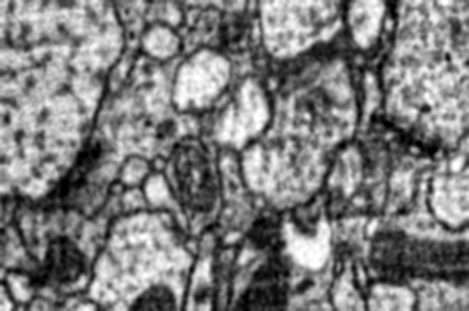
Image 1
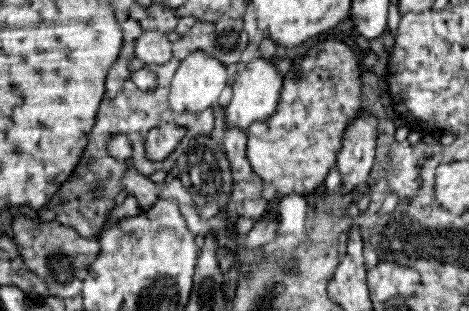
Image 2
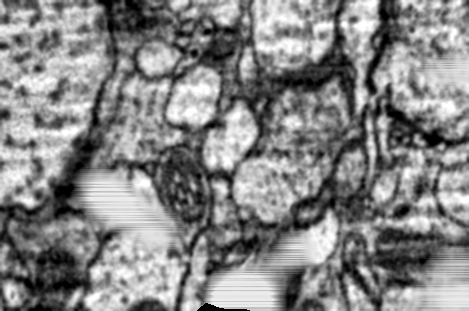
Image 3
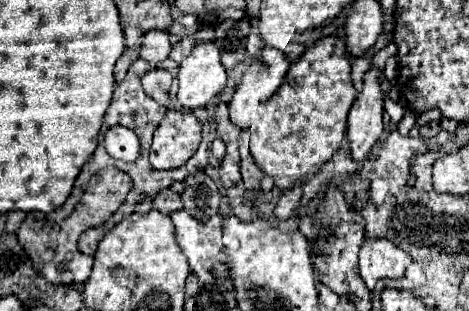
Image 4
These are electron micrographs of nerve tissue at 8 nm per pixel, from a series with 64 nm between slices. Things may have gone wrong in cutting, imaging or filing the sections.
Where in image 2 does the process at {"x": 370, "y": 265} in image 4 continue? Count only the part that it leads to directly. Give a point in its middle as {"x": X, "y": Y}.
{"x": 388, "y": 280}

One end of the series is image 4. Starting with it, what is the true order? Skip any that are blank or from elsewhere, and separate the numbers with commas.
4, 2, 1, 3

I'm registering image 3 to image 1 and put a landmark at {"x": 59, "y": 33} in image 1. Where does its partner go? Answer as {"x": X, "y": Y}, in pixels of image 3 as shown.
{"x": 52, "y": 43}

